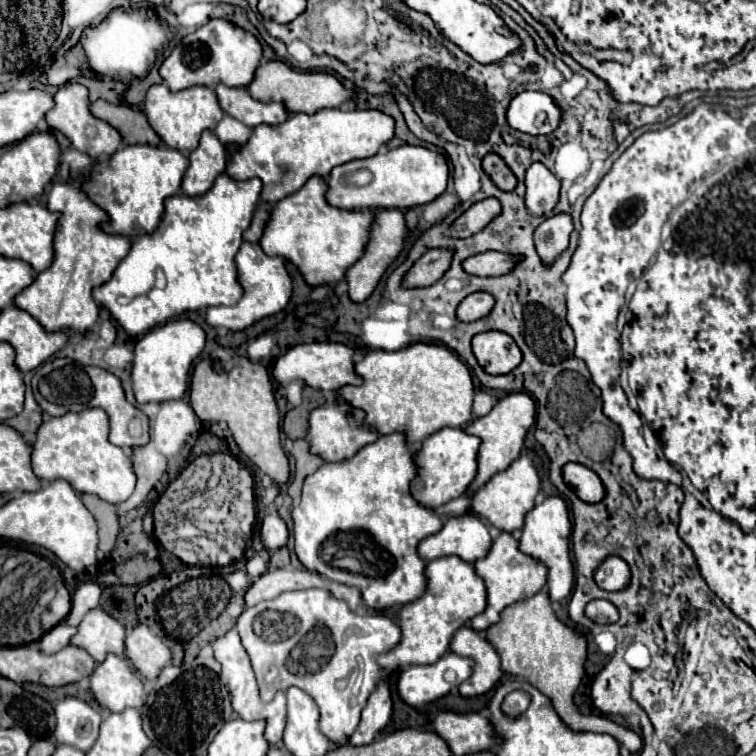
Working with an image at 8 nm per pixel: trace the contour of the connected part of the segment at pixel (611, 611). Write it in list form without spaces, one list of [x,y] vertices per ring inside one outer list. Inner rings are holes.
[[[593,600],[585,608],[585,616],[595,624],[613,624],[619,620],[617,608],[609,600]]]

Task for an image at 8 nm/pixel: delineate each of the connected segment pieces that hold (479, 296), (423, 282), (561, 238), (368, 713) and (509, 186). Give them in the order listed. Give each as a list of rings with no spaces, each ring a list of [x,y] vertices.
[[[473,292],[467,298],[461,300],[457,306],[457,320],[461,322],[475,322],[489,314],[489,310],[495,306],[493,296],[487,292]]]
[[[429,250],[403,278],[403,288],[423,288],[435,284],[449,268],[449,250]]]
[[[569,214],[551,216],[535,230],[535,248],[537,254],[541,256],[543,266],[551,266],[555,258],[563,250],[567,250],[571,230],[573,230],[573,222]]]
[[[387,678],[377,684],[377,688],[371,692],[363,712],[361,712],[361,722],[353,736],[349,738],[351,744],[355,746],[365,746],[375,740],[377,732],[385,728],[385,724],[391,718],[391,696],[389,696],[389,682]]]
[[[487,154],[483,158],[483,170],[495,182],[495,186],[499,190],[509,192],[517,186],[517,178],[513,178],[513,172],[505,166],[505,162],[501,162],[501,158],[497,154]]]

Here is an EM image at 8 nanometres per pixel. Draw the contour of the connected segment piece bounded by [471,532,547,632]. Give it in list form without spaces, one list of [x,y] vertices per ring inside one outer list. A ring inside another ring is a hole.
[[[501,532],[501,534],[497,536],[497,540],[493,542],[489,554],[487,554],[485,558],[477,560],[477,562],[473,564],[473,568],[475,568],[477,576],[479,576],[479,578],[485,582],[485,586],[487,586],[487,608],[485,608],[479,616],[475,616],[475,618],[471,620],[471,628],[477,630],[477,632],[483,632],[483,630],[487,630],[491,624],[495,624],[495,622],[499,620],[499,614],[501,614],[507,606],[531,598],[533,594],[541,592],[541,590],[545,588],[545,584],[547,584],[547,568],[545,568],[541,562],[533,560],[531,556],[523,554],[523,552],[519,550],[519,546],[517,546],[517,540],[515,540],[509,532]]]

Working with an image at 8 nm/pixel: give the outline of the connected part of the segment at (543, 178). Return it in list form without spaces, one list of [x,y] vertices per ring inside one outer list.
[[[541,162],[529,166],[525,176],[525,206],[533,216],[543,216],[559,202],[559,180]]]

